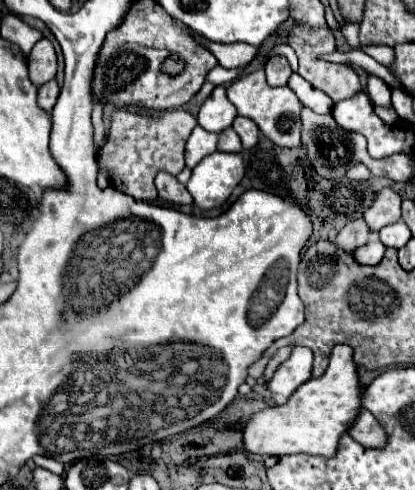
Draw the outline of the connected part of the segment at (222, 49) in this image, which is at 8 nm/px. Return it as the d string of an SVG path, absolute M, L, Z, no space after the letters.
M195 35L196 42L202 42L206 48L210 48L210 52L218 58L218 62L222 66L228 66L228 68L234 68L234 66L244 66L244 64L250 64L252 58L256 56L258 48L256 46L250 46L250 44L218 44L218 42L208 42L206 38Z

